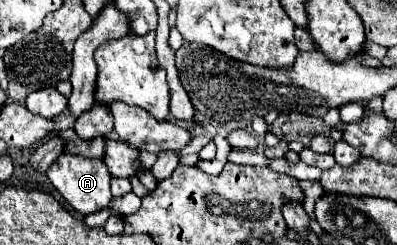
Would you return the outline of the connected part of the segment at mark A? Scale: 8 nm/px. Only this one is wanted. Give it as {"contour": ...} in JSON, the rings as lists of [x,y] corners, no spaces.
{"contour":[[[61,154],[51,164],[51,168],[47,170],[47,178],[59,190],[59,194],[67,200],[67,204],[75,212],[79,212],[83,216],[107,208],[109,202],[111,202],[111,198],[113,198],[113,194],[109,190],[111,174],[109,174],[109,170],[107,170],[107,166],[105,166],[103,160],[85,158],[85,156],[73,156],[73,154]]]}

